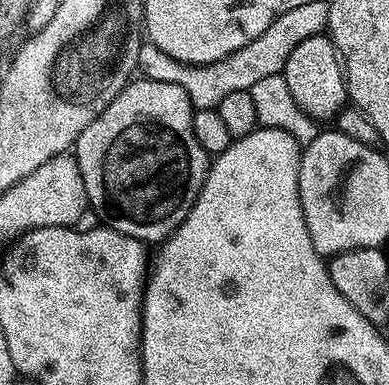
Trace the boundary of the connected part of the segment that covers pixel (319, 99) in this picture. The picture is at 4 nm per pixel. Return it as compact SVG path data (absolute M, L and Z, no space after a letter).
M329 35L304 38L304 42L300 42L296 50L292 50L284 75L288 90L292 90L292 98L296 98L296 106L300 106L300 110L315 122L333 121L338 113L347 107L348 93L344 69L338 50Z

